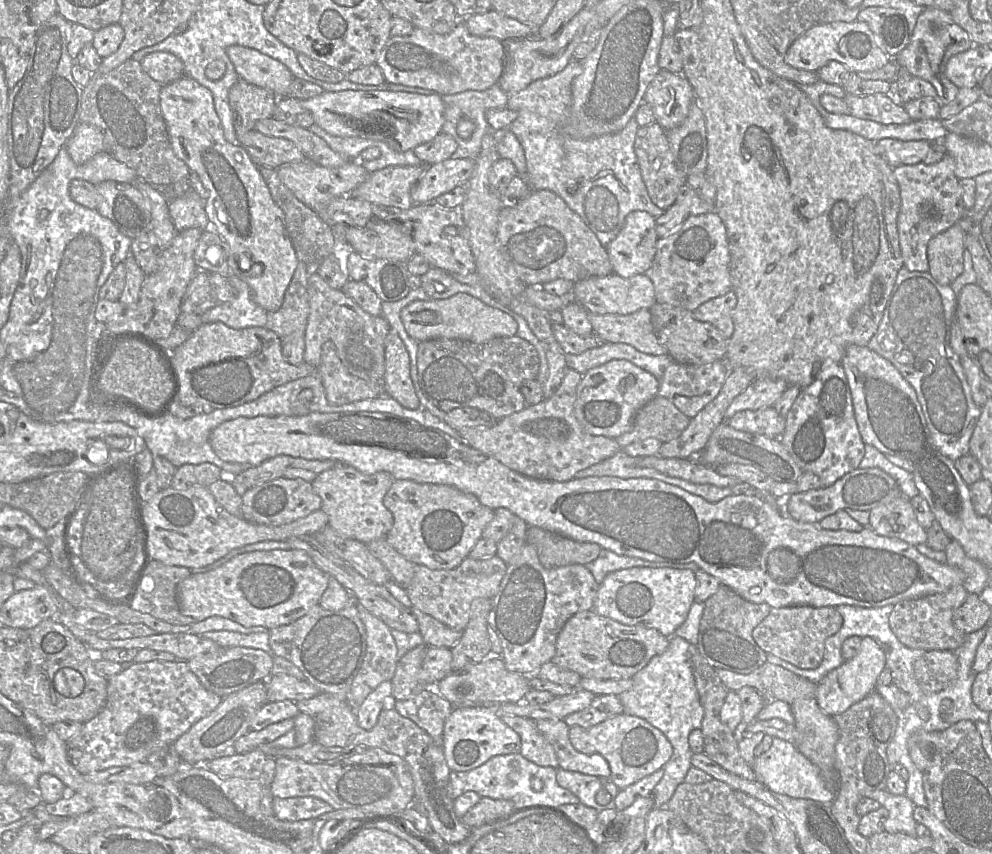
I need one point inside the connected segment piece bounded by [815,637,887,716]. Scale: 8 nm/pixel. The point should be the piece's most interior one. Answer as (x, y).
(855, 678)

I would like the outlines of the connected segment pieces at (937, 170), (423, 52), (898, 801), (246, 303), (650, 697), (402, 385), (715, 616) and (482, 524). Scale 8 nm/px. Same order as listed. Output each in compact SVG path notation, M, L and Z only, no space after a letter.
M949 154L931 165L924 162L902 165L893 169L897 180L901 207L897 218L900 249L904 266L910 271L928 272L929 241L955 225L968 210L962 199L962 188L955 175L955 160Z
M459 20L448 34L414 28L409 35L390 37L376 64L388 83L450 96L467 90L483 91L497 84L503 73L504 61L505 48L501 40L472 35L464 21Z
M883 789L865 793L864 797L876 800L888 810L889 815L884 822L885 831L917 836L916 826L918 823L913 818L915 805L907 796L895 795L887 789Z
M234 273L228 279L236 290L236 298L227 303L215 303L202 314L202 324L222 322L232 329L266 327L268 312L253 300L247 283Z
M675 635L669 639L667 649L638 671L632 677L632 687L618 696L624 707L623 713L645 719L659 729L673 747L673 754L663 767L663 777L652 792L655 808L666 807L677 786L685 782L693 755L688 737L692 730L700 729L704 717L691 665L694 645Z
M394 329L385 339L385 395L403 407L416 410L421 407L410 375L410 356L405 344Z
M722 585L704 604L696 648L710 666L748 674L767 662L767 653L757 645L752 632L771 611L768 604L749 602Z
M395 480L383 504L393 515L393 526L384 537L387 543L408 561L431 570L457 567L494 517L494 510L482 505L472 494L450 485L411 480Z

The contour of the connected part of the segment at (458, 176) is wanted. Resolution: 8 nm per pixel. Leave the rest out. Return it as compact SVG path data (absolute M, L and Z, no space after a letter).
M449 158L427 166L424 174L411 190L413 204L425 204L434 200L471 178L476 166L476 159Z

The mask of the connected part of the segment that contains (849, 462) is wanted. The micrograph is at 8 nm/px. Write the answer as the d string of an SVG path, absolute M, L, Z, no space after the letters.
M826 360L815 380L805 388L787 413L781 443L803 472L812 472L823 483L833 485L845 474L859 468L865 455L854 415L851 391L841 363Z

